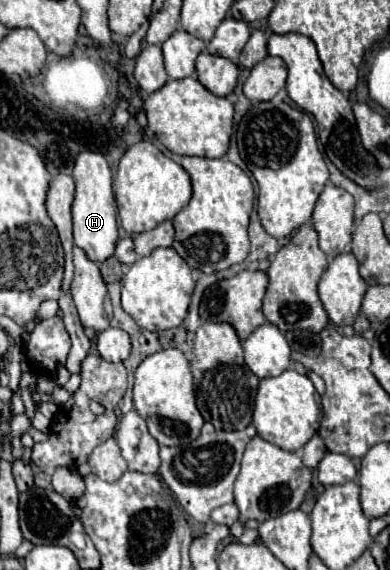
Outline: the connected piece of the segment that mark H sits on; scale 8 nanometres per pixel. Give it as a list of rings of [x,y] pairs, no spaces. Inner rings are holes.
[[[80,151],[72,177],[76,181],[76,197],[72,203],[72,221],[74,221],[74,243],[86,251],[88,259],[102,263],[114,253],[118,227],[116,227],[116,201],[112,193],[112,171],[102,153]]]

